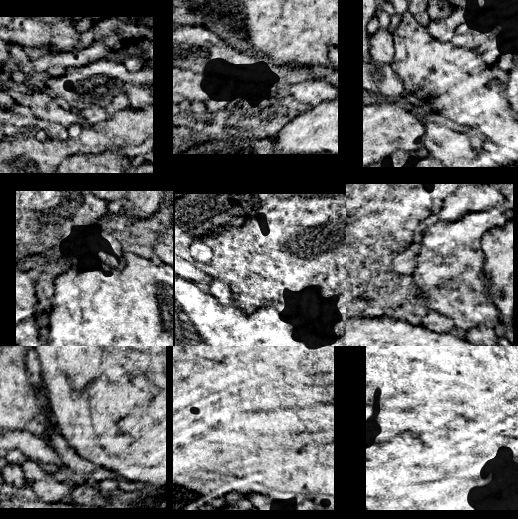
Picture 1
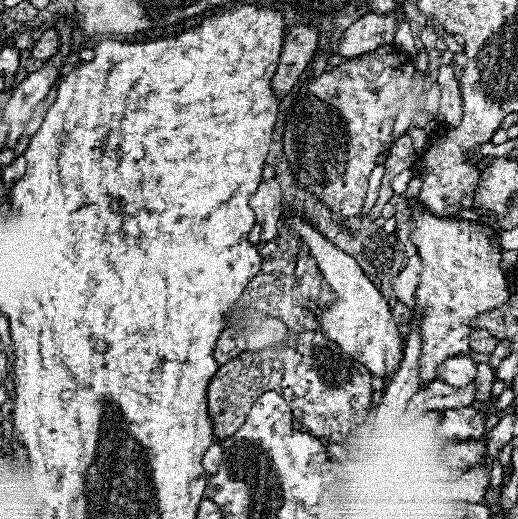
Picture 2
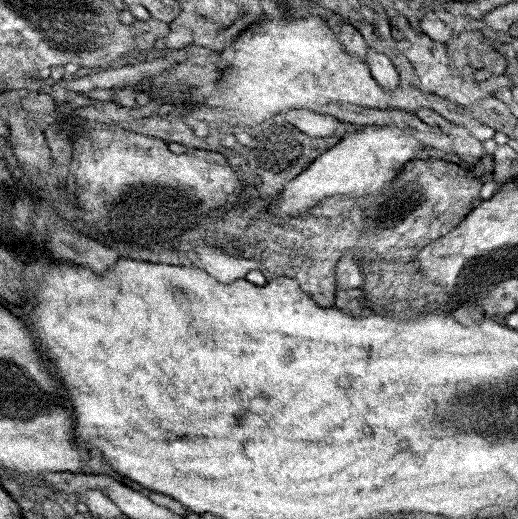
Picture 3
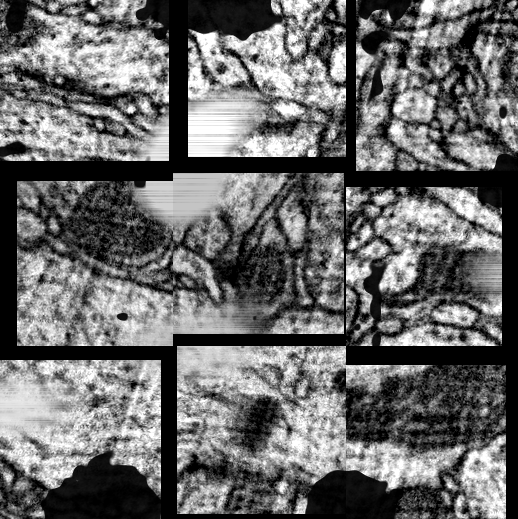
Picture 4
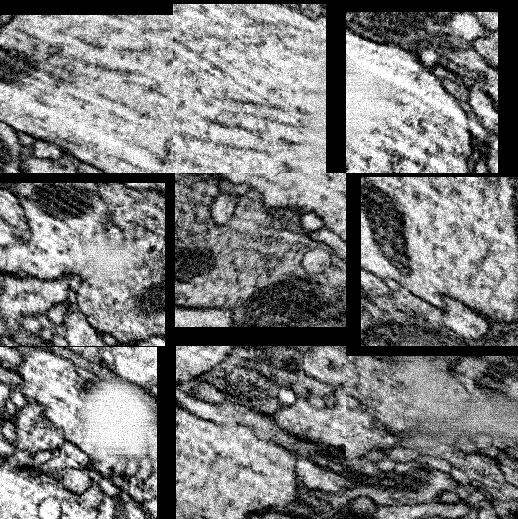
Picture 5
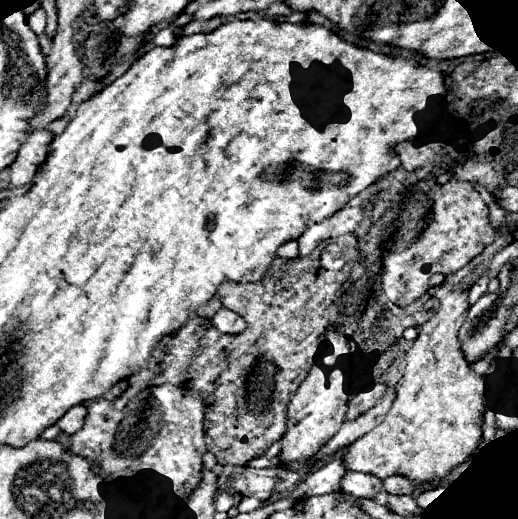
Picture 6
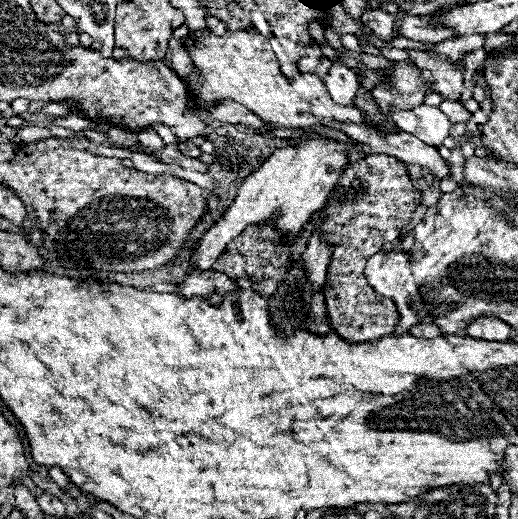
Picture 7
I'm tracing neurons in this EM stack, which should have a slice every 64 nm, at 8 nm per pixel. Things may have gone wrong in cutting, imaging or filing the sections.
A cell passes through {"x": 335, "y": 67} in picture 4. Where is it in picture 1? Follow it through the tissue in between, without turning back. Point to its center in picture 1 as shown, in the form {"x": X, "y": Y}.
{"x": 381, "y": 47}

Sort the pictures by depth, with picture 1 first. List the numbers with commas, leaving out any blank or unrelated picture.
1, 5, 6, 3, 2, 7, 4

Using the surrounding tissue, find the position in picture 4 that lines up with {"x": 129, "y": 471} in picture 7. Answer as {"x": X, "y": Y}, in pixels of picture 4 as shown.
{"x": 74, "y": 454}

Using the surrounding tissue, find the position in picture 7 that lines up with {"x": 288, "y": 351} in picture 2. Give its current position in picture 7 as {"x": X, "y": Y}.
{"x": 330, "y": 246}

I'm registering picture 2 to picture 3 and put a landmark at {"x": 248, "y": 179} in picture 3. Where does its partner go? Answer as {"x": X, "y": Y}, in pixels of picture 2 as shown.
{"x": 354, "y": 223}

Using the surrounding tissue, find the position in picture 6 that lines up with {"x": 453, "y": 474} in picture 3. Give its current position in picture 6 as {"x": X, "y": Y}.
{"x": 14, "y": 253}

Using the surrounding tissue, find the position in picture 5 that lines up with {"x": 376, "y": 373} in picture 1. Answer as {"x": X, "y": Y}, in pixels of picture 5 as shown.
{"x": 183, "y": 116}

